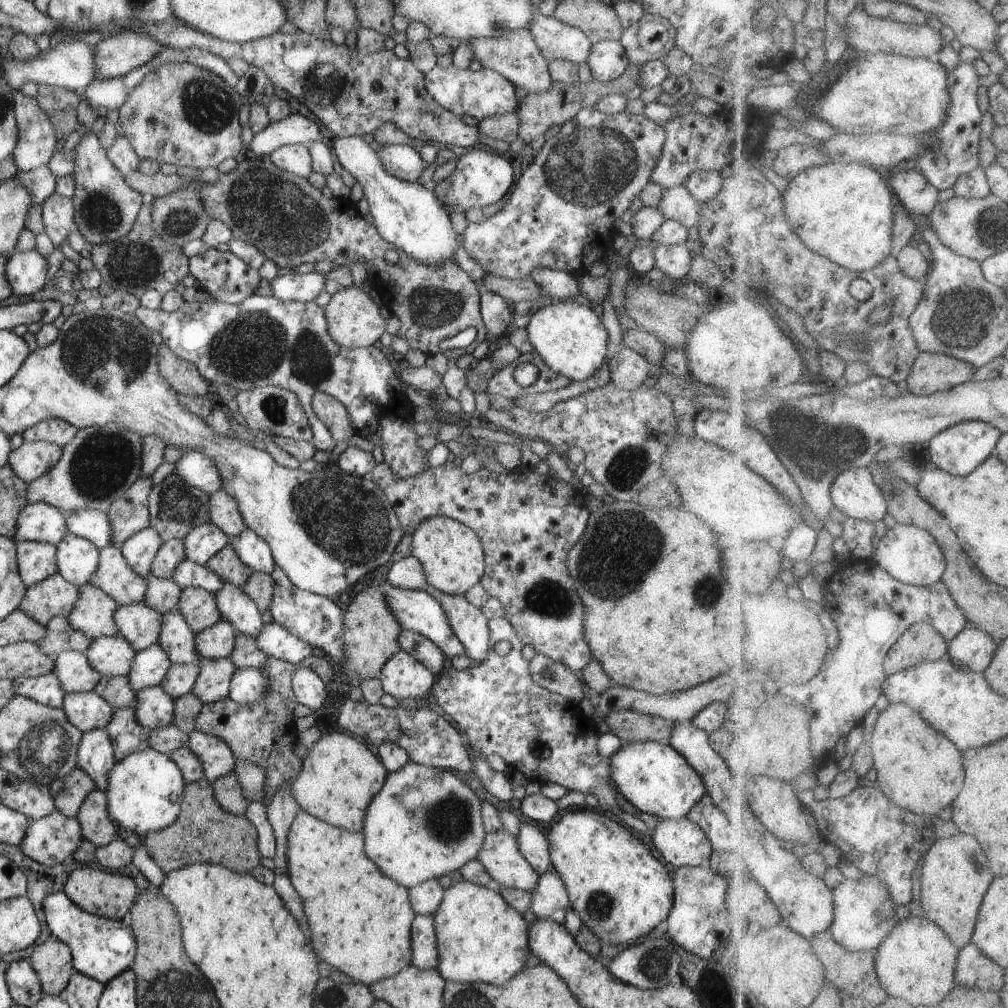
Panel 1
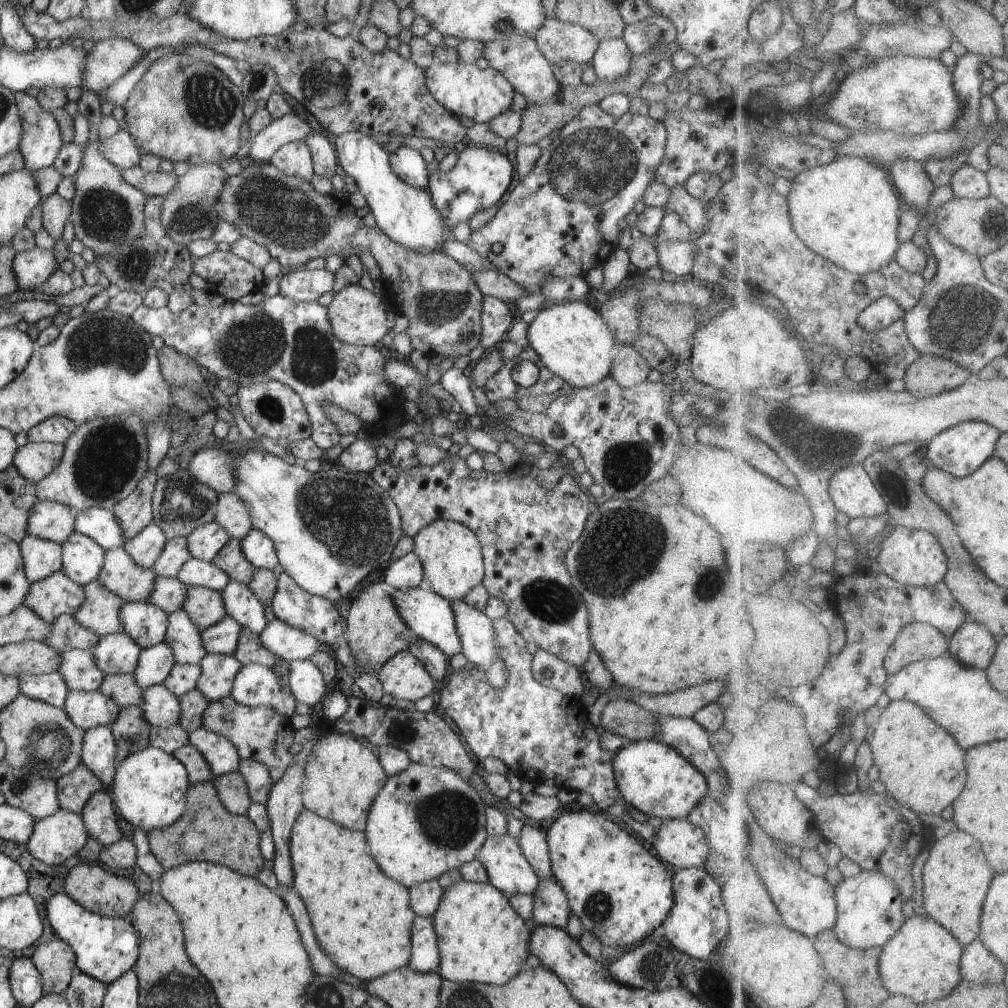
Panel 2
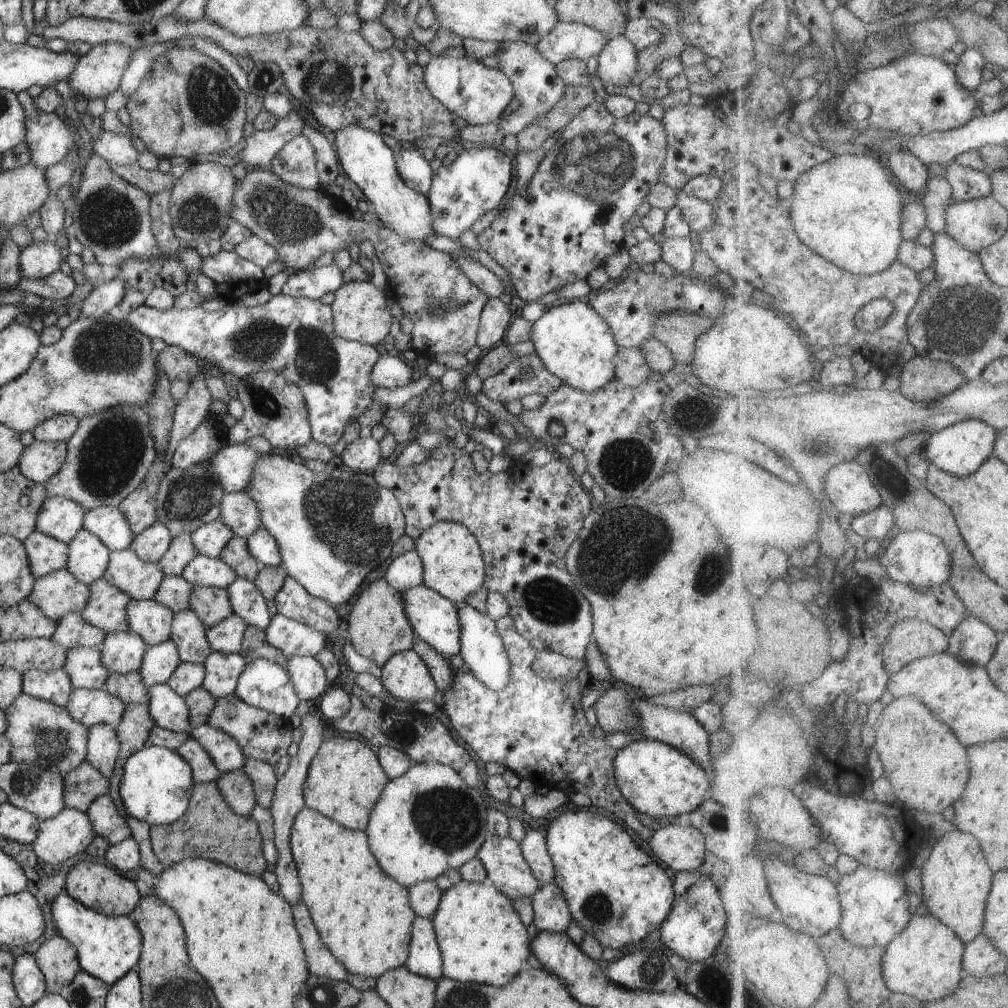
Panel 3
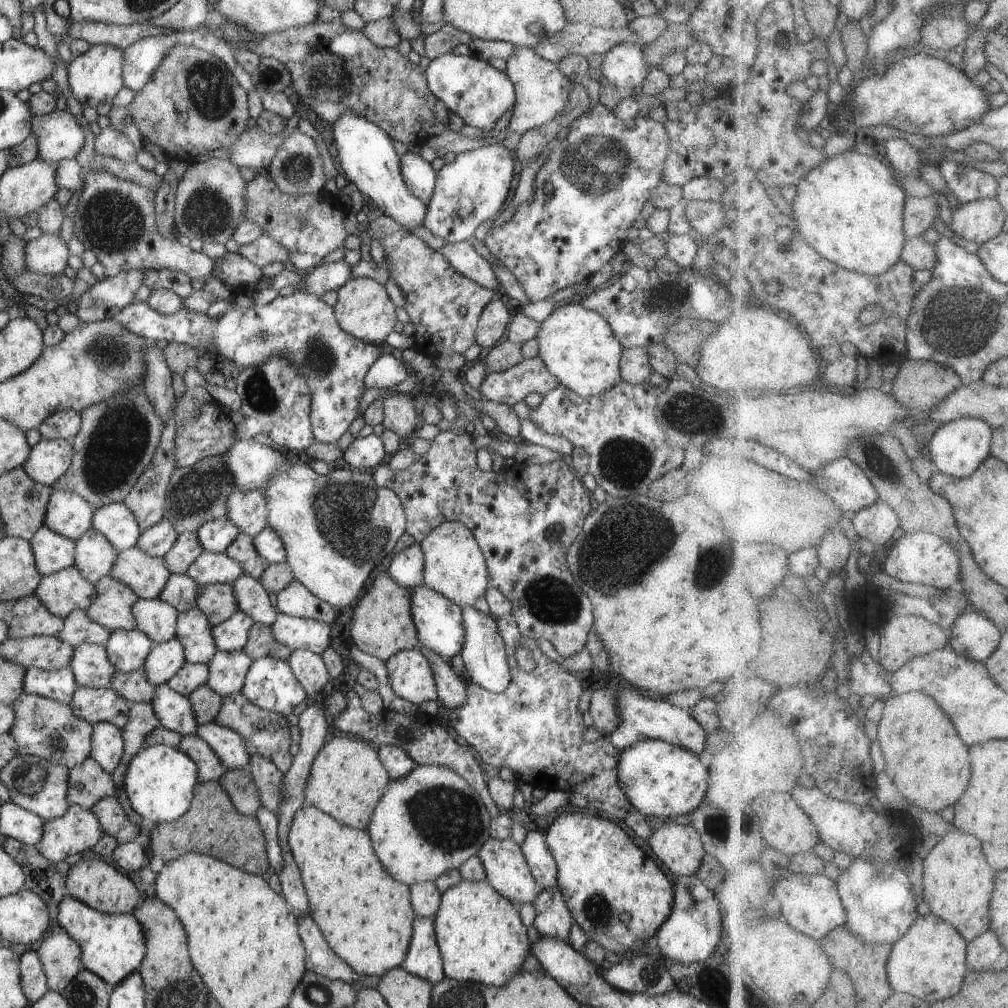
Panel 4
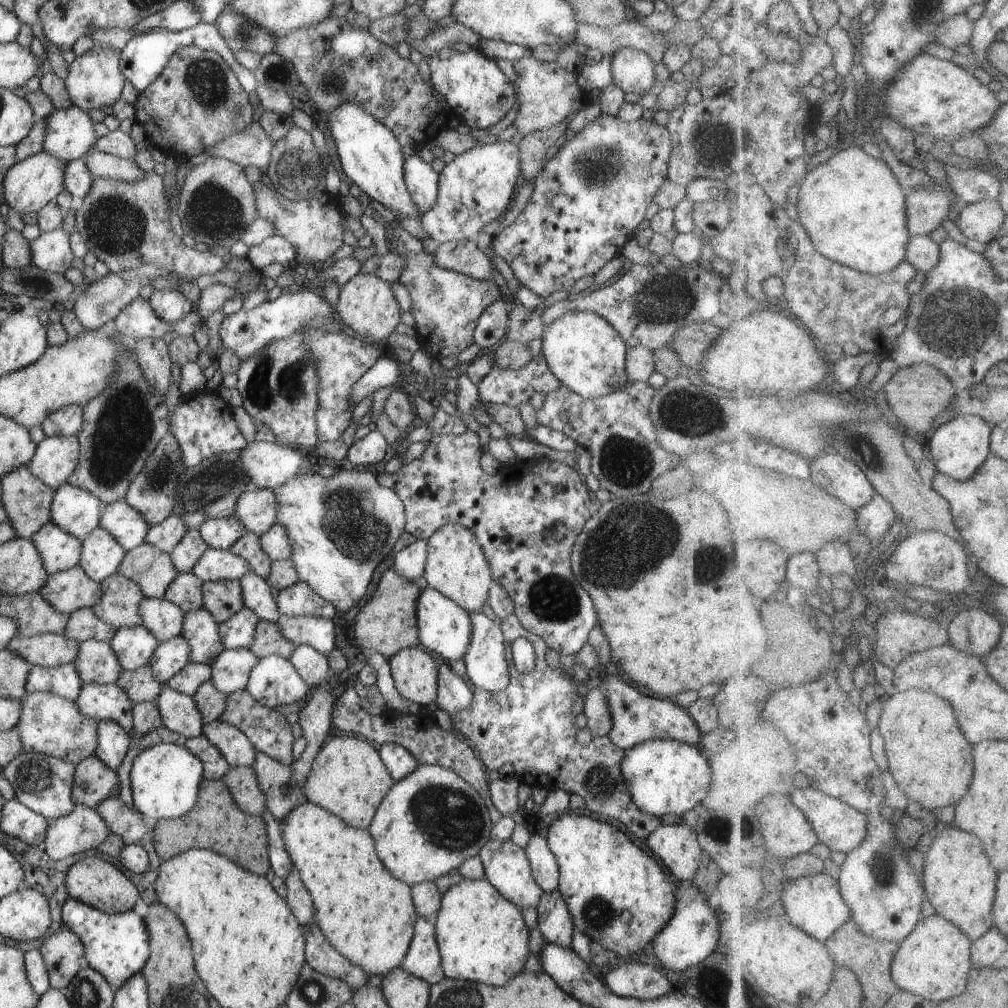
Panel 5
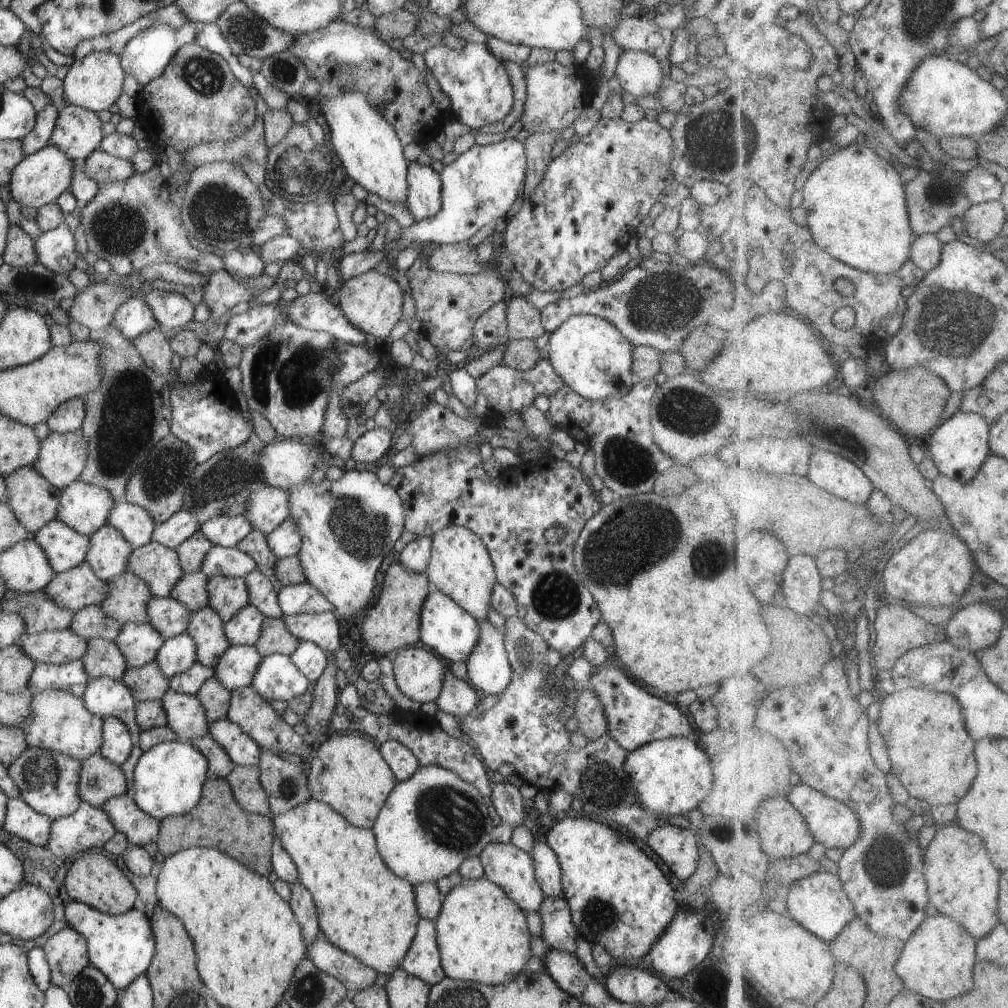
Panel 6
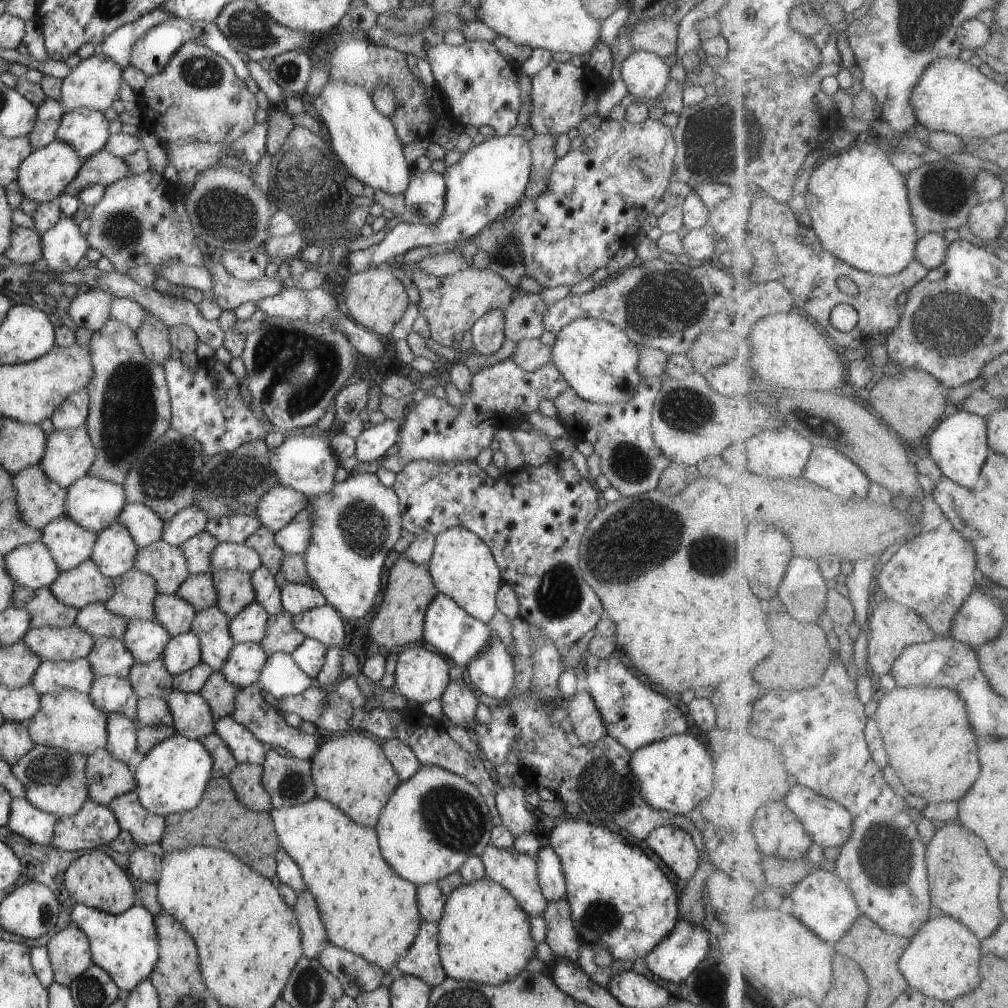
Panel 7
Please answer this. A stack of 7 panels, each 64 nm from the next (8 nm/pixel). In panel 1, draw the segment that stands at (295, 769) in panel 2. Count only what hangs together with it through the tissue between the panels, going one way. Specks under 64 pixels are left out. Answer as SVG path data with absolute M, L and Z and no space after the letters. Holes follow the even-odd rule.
M292 783L281 787L273 796L271 803L266 806L267 817L272 825L276 837L276 856L273 858L276 871L284 871L287 874L287 860L285 852L287 836L294 817L300 810L297 800L292 796Z

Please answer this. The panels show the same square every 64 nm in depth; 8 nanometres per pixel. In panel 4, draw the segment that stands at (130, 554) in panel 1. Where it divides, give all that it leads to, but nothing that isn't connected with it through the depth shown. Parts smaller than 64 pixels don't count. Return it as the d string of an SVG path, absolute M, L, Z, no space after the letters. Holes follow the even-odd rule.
M163 518L158 524L142 531L135 545L148 556L163 558L179 534L174 530L172 523Z

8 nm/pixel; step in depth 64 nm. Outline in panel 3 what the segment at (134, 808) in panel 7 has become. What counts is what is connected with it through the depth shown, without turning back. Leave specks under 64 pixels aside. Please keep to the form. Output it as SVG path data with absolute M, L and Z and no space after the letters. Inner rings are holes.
M110 795L97 796L85 813L92 823L95 834L105 838L110 845L118 844L132 836L130 828L118 814L118 808Z

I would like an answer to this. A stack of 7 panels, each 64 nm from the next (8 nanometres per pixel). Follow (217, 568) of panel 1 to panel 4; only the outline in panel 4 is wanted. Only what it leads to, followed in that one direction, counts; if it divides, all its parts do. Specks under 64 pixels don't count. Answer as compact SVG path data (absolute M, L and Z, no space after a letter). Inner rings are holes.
M239 534L236 540L225 548L224 554L240 563L245 575L259 580L269 564L255 551L252 539L251 536Z

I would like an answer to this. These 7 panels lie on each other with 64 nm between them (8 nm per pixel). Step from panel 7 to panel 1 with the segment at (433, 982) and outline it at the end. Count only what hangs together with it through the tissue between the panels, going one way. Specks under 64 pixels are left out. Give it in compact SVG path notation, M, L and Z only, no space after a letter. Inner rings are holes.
M416 915L411 924L412 965L421 969L437 968L440 958L436 939L433 916Z

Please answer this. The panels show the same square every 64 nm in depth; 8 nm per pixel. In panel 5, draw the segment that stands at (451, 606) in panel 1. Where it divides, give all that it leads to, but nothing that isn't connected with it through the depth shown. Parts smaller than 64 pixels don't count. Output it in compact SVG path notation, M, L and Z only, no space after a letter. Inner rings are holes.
M482 611L469 613L472 623L471 639L464 653L466 674L476 687L491 693L503 691L509 683L509 660L505 654L506 643L500 625Z

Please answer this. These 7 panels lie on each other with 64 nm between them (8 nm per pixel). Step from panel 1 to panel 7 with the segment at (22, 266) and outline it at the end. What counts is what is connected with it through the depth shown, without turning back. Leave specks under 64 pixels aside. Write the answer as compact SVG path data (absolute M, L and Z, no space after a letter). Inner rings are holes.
M71 217L60 219L56 226L49 228L40 236L42 261L54 273L66 272L68 269L75 268L89 247L87 236L80 232L78 225Z

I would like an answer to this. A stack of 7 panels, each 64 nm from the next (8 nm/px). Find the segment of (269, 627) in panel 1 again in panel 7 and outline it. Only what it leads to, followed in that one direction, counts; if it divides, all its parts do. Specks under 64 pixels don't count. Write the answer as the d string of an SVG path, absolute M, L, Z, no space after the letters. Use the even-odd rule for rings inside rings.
M326 604L291 616L294 629L305 638L317 640L330 647L342 647L344 644L344 618L335 608Z

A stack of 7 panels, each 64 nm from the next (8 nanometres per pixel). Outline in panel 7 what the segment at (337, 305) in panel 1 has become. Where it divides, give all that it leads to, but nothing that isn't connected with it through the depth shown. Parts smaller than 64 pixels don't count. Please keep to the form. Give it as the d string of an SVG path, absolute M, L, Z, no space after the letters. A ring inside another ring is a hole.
M388 266L369 268L350 275L342 289L342 291L336 291L336 293L346 314L354 322L366 327L369 331L375 332L381 338L390 339L392 328L404 316L410 302L404 286L394 276L391 269Z

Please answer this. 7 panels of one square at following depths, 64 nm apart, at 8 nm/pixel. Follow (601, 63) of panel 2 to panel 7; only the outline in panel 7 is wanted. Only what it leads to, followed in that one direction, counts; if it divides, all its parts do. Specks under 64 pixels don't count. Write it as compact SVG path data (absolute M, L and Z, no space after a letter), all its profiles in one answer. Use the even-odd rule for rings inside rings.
M632 51L622 62L621 77L627 91L640 100L654 100L670 81L670 67L648 51Z

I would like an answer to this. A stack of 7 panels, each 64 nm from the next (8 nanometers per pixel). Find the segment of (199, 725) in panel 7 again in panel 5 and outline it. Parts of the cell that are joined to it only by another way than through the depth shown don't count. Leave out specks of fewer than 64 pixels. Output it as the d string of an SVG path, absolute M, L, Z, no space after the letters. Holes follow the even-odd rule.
M164 684L154 703L158 707L162 726L186 739L202 735L202 717L191 696Z

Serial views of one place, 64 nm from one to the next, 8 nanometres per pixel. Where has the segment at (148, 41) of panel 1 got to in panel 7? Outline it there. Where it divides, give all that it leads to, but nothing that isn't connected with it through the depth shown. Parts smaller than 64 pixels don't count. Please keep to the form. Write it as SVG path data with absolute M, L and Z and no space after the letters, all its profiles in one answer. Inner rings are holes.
M104 54L82 59L70 74L63 78L60 102L68 111L78 107L88 107L104 113L112 106L112 102L119 98L119 90L123 83L123 70L124 68L119 67L117 62L111 61Z

